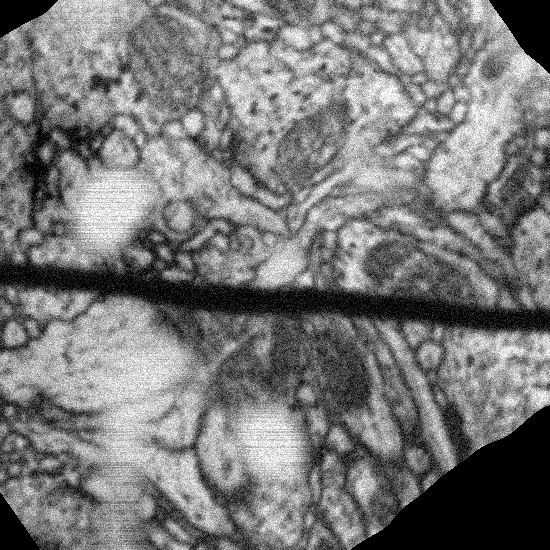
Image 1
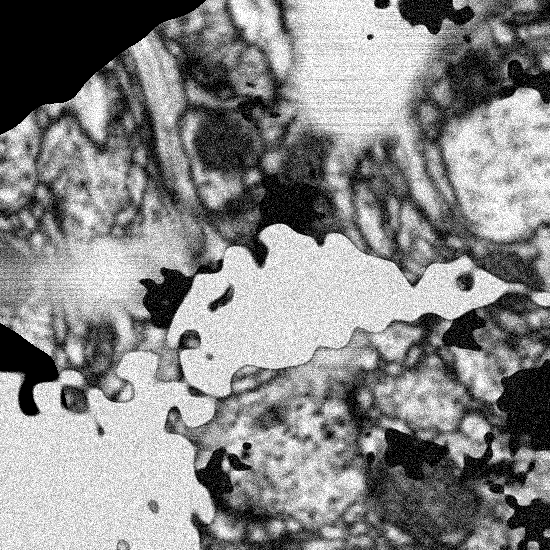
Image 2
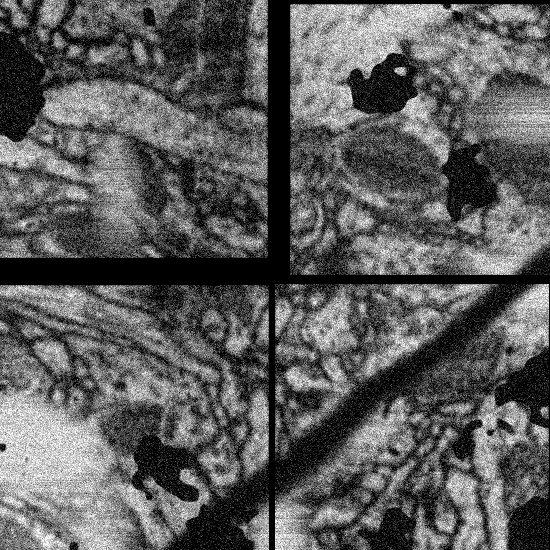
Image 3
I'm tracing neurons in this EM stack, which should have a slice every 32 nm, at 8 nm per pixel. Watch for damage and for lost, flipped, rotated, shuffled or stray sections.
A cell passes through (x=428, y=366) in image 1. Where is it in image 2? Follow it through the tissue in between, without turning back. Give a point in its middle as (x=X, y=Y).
(x=137, y=182)

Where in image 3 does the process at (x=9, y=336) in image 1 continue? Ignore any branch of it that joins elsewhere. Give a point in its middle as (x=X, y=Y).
(x=428, y=53)

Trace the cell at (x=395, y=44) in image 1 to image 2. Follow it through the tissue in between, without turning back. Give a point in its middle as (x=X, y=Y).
(x=223, y=526)

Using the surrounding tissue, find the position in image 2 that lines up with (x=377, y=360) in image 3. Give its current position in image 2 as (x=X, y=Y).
(x=403, y=382)

